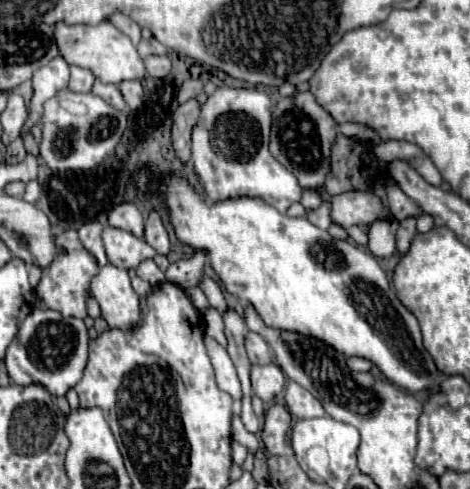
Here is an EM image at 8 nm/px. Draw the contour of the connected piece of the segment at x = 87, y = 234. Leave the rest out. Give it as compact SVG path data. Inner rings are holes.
M91 221L91 223L85 223L85 225L79 227L81 243L85 245L85 249L89 249L95 255L97 263L103 267L107 263L107 257L105 257L101 233L103 233L103 225L99 221Z

